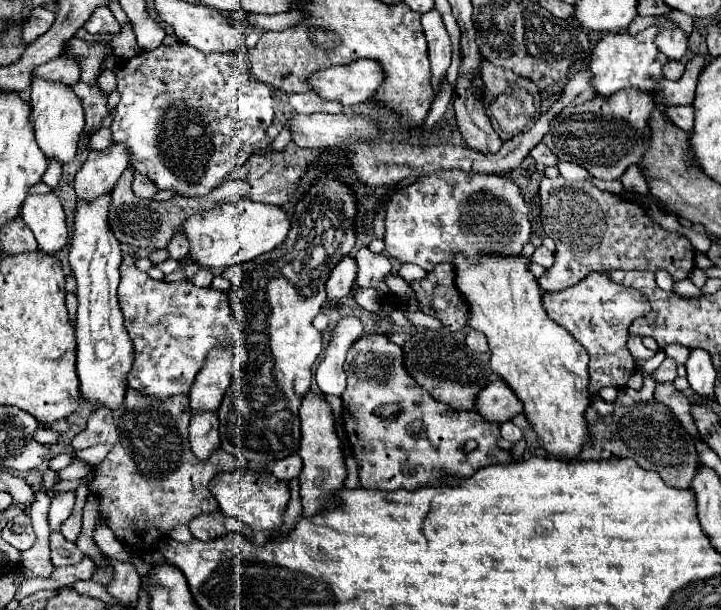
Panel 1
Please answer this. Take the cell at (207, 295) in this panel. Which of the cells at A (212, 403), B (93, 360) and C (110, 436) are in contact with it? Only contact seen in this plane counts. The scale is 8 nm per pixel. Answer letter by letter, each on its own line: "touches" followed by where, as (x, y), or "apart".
A: touches (200, 369)
B: touches (123, 322)
C: touches (155, 398)

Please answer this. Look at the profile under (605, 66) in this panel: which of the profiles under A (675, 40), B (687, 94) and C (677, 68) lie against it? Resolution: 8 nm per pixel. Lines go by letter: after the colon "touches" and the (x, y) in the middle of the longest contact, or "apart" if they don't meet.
A: touches (657, 47)
B: touches (658, 84)
C: touches (662, 70)

